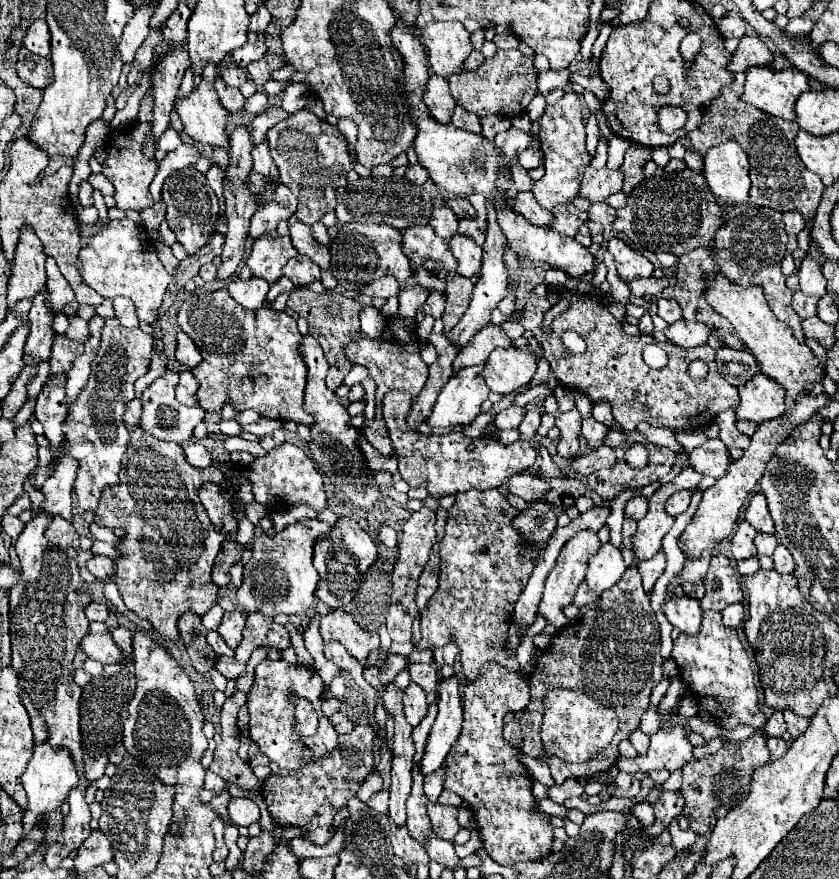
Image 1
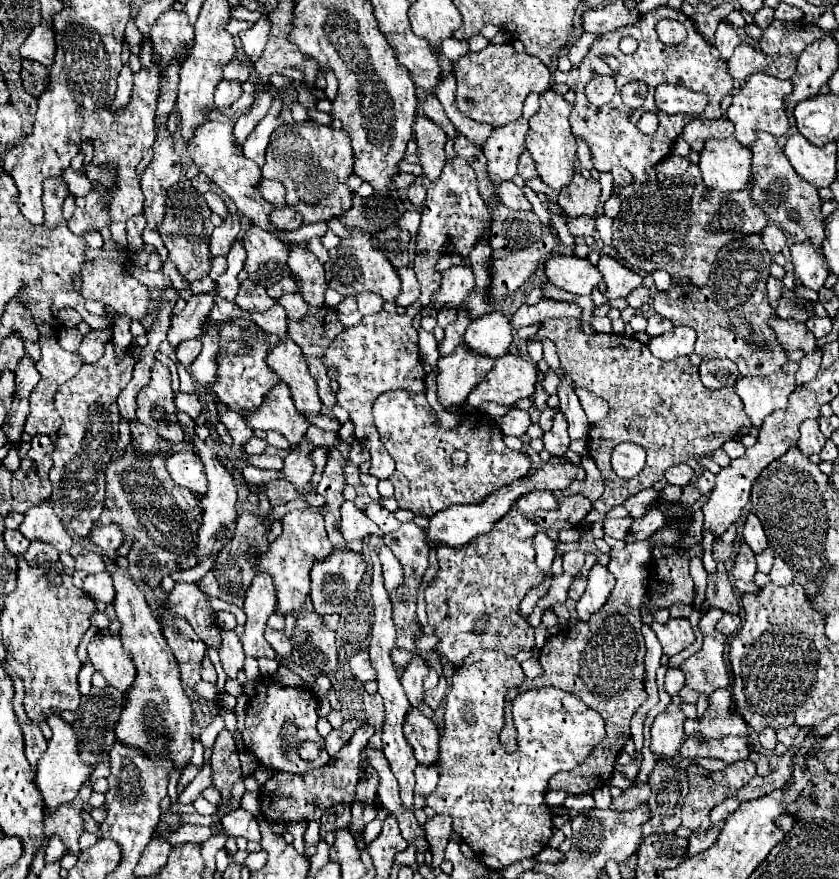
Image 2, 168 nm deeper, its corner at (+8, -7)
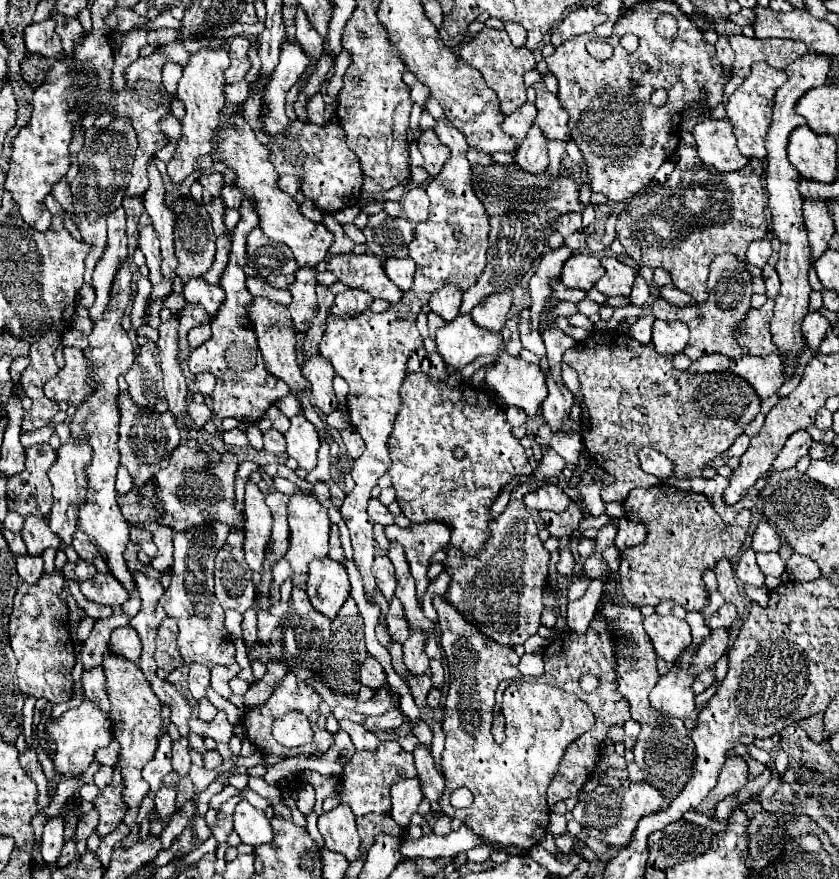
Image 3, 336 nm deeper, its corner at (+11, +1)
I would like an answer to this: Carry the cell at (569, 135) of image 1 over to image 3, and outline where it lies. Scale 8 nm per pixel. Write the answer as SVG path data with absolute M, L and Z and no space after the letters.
M537 82L535 86L537 92L537 118L535 118L535 126L543 132L543 136L547 138L547 142L557 140L557 142L569 142L571 140L571 132L567 126L567 112L563 110L563 106L557 100L557 94L551 94L543 82Z

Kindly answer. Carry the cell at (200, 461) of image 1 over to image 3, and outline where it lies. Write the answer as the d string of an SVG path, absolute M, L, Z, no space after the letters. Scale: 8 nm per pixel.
M183 440L179 448L171 454L169 466L159 470L157 480L157 498L159 506L165 510L161 524L171 526L173 530L187 530L199 524L207 522L225 522L227 526L243 526L241 514L233 508L233 480L235 480L235 470L237 470L237 456L225 452L221 456L219 464L209 464L207 456L197 448L195 440Z

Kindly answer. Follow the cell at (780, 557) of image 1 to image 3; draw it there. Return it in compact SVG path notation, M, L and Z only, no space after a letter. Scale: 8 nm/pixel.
M791 554L787 558L787 568L785 574L789 580L815 580L821 576L817 564L801 554Z

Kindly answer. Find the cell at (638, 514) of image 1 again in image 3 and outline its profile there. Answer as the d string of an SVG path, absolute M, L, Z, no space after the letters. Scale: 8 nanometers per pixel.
M611 522L605 524L605 526L599 530L599 534L597 534L597 550L599 550L599 552L601 552L605 546L613 544L615 532L617 532L617 526L613 526Z

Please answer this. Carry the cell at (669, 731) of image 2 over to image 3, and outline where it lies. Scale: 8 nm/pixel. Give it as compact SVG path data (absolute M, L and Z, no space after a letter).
M685 654L683 660L671 668L669 674L661 676L657 686L651 690L651 708L653 712L659 712L663 716L675 716L675 718L687 718L695 710L691 682L693 678L687 676L687 666L691 662L691 654Z

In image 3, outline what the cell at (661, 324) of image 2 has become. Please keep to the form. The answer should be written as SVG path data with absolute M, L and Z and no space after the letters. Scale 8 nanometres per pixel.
M653 314L639 316L639 320L631 326L629 336L635 338L637 342L641 342L641 344L649 344L651 342L651 324L653 322L655 322L655 316Z

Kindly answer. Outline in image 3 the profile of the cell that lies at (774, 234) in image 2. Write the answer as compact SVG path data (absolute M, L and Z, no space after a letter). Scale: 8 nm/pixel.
M767 238L755 240L755 242L749 244L749 248L747 248L747 262L749 262L751 266L763 268L763 266L767 264L771 252L773 252L773 248L771 248L771 242L769 242Z

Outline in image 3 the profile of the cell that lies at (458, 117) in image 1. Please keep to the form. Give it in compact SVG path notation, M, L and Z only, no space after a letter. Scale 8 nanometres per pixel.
M405 70L405 84L407 84L409 90L411 90L411 100L413 100L413 104L421 106L421 110L427 110L427 100L429 100L427 88L425 88L411 72L407 72L407 70Z

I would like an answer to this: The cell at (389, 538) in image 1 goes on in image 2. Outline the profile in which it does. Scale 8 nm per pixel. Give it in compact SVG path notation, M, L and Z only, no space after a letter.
M382 546L382 550L378 552L380 564L382 564L382 576L384 576L384 588L390 592L394 592L394 588L398 588L404 580L404 572L402 566L398 564L398 560L394 558L394 554L390 552L390 548Z

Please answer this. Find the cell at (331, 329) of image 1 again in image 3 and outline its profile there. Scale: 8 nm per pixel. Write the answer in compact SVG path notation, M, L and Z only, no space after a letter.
M313 354L307 356L303 362L303 376L309 380L309 390L313 394L313 402L315 406L323 412L329 414L335 410L337 406L337 398L333 392L333 368L329 364L327 358L323 358L321 354Z

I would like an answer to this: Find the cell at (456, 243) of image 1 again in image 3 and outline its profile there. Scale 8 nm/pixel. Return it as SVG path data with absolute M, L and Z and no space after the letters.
M445 284L439 292L431 294L429 308L443 316L447 322L453 320L459 314L459 304L461 304L461 294L453 284Z

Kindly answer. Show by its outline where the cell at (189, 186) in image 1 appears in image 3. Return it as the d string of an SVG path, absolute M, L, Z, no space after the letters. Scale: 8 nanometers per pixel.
M179 196L173 202L169 202L167 206L171 208L171 212L177 218L177 222L175 222L175 256L179 260L177 274L183 280L197 278L211 268L213 256L215 256L215 234L211 228L211 216L203 204L193 200L193 196Z

